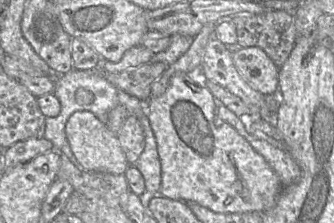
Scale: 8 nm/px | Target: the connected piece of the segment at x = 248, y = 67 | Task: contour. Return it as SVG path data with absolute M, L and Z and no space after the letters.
M240 48L231 56L238 73L251 88L263 95L272 95L278 89L279 68L261 48Z

